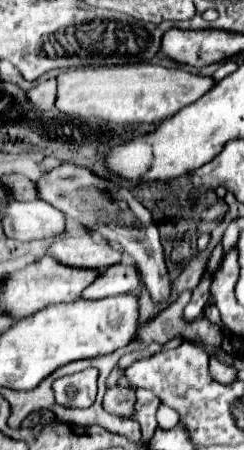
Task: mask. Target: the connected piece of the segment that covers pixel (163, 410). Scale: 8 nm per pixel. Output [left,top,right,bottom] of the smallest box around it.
[157,404,177,430]

